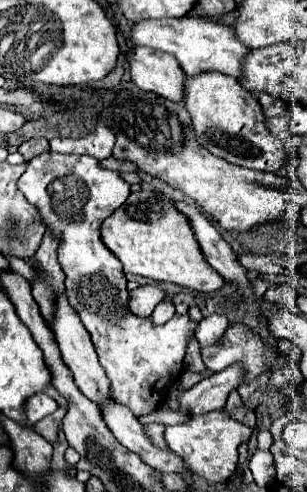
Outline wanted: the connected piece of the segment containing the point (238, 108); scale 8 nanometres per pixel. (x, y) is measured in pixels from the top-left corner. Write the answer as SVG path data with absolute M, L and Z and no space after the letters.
M202 72L202 76L186 76L184 80L184 106L192 118L192 128L196 134L196 140L200 146L204 146L206 150L210 150L212 154L238 164L238 166L246 166L252 170L262 170L262 172L274 172L274 174L284 174L282 168L288 164L288 152L282 148L280 140L276 140L266 124L264 124L264 114L260 110L258 100L246 92L240 82L232 76L224 76L222 72Z

